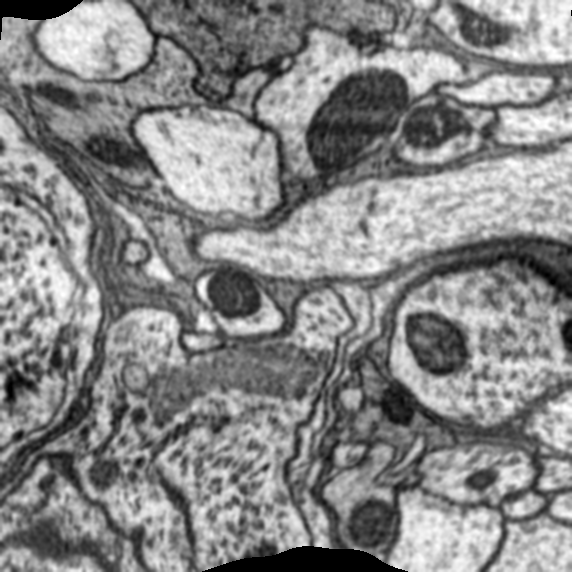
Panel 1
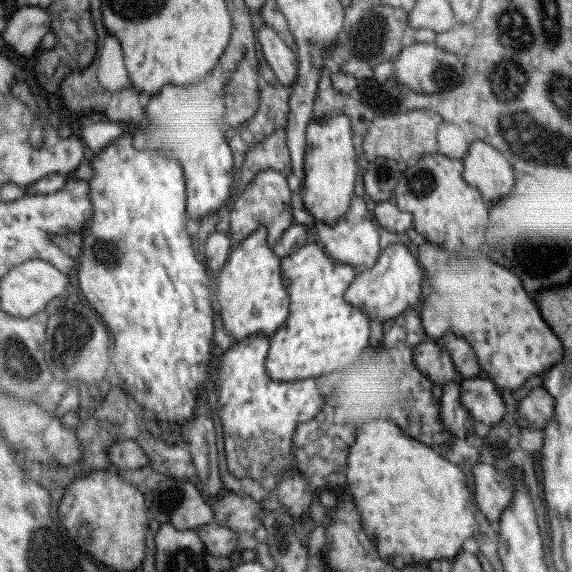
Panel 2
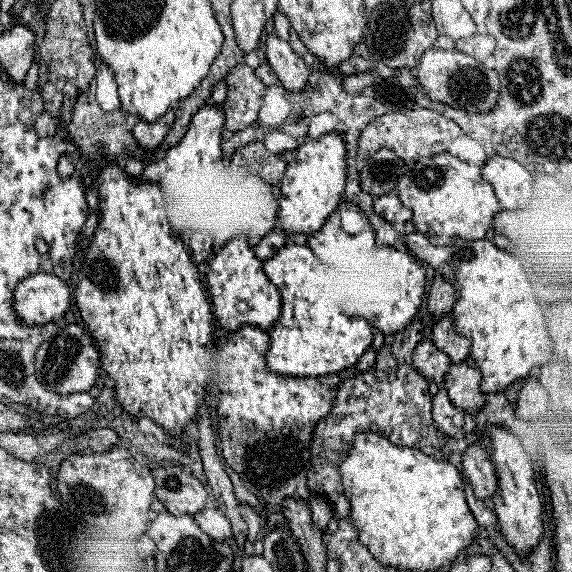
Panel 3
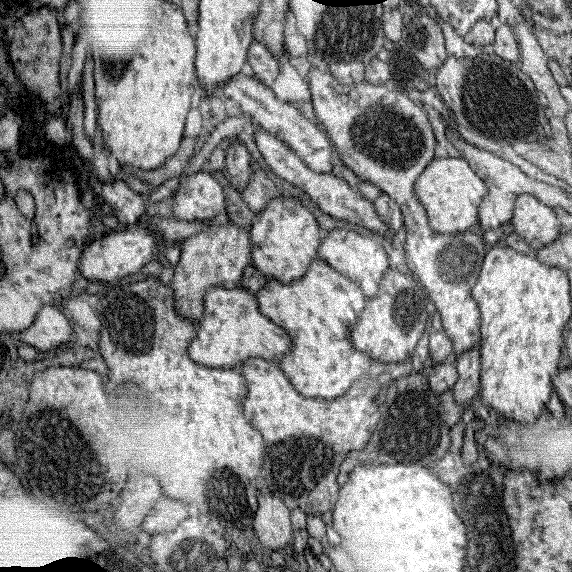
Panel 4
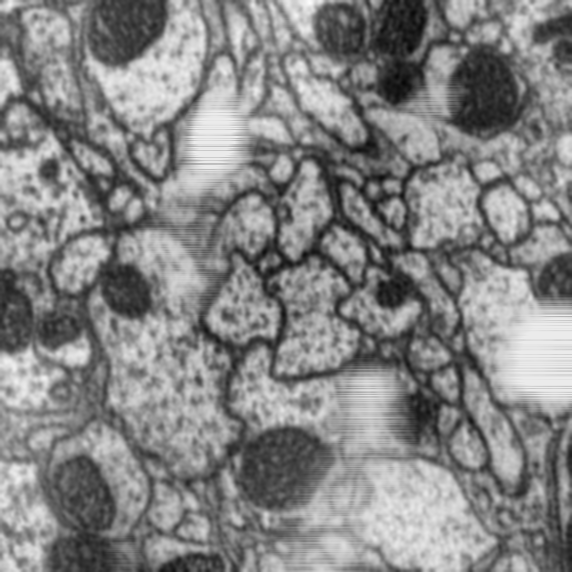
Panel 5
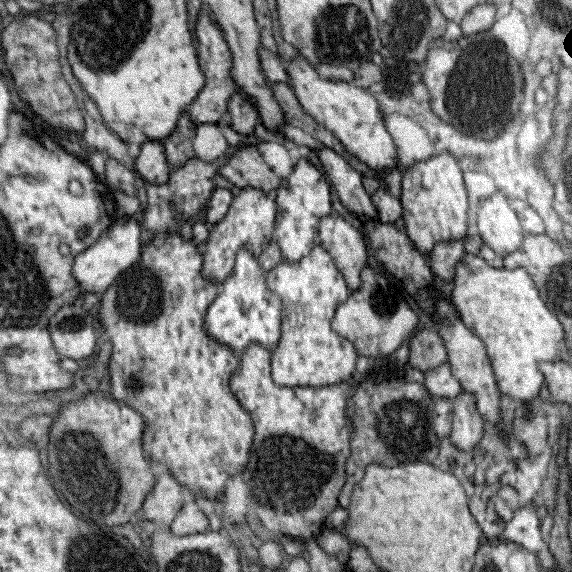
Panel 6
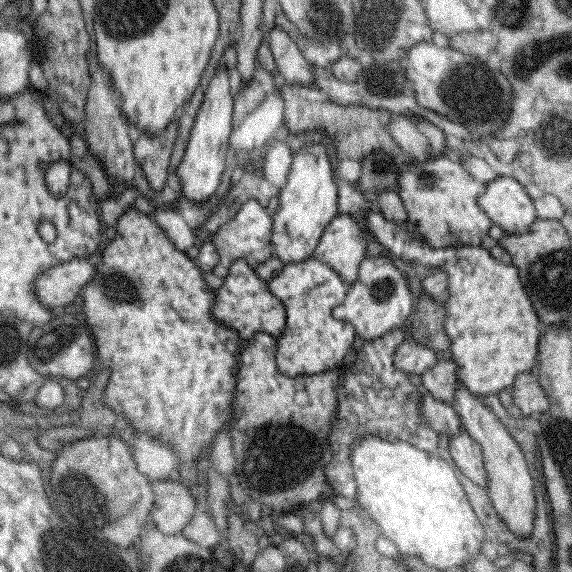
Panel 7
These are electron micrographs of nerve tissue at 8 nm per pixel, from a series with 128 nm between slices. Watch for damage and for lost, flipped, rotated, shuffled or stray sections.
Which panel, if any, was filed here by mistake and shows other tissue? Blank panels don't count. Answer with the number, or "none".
1

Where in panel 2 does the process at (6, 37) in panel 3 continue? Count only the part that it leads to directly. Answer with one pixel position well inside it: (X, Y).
(29, 25)

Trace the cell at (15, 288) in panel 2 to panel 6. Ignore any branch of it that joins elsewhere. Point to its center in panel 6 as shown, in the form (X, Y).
(97, 268)

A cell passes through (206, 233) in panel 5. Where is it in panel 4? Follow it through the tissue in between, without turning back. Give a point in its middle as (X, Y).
(199, 199)

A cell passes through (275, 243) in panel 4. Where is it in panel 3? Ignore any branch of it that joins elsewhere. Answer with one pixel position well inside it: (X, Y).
(314, 186)

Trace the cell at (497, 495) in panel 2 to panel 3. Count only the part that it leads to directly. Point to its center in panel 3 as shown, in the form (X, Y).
(478, 466)

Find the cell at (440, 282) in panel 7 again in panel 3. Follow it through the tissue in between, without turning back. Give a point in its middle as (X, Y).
(440, 301)

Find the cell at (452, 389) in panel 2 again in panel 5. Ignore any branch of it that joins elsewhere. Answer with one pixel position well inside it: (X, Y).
(449, 415)

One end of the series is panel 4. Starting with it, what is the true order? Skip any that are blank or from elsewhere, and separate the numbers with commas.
4, 6, 5, 7, 3, 2

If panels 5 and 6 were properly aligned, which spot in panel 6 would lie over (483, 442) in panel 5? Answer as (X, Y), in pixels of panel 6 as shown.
(484, 436)

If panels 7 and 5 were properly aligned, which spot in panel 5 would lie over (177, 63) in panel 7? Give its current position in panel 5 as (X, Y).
(173, 74)

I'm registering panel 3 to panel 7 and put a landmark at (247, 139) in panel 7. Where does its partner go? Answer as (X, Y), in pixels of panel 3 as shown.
(247, 134)

